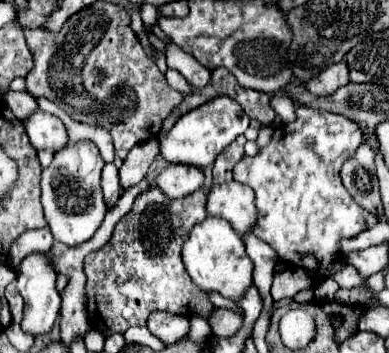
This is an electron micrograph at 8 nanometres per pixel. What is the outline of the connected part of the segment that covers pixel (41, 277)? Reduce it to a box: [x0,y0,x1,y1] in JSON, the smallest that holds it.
[16,252,60,336]

